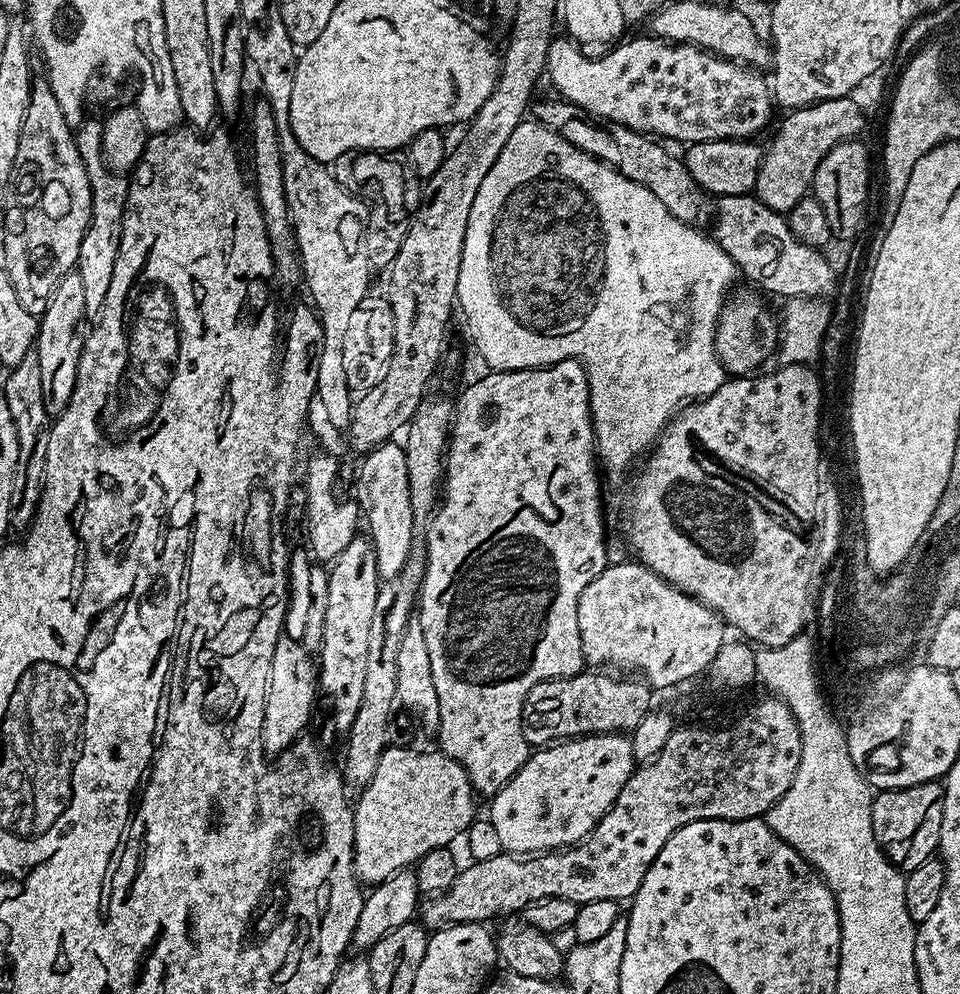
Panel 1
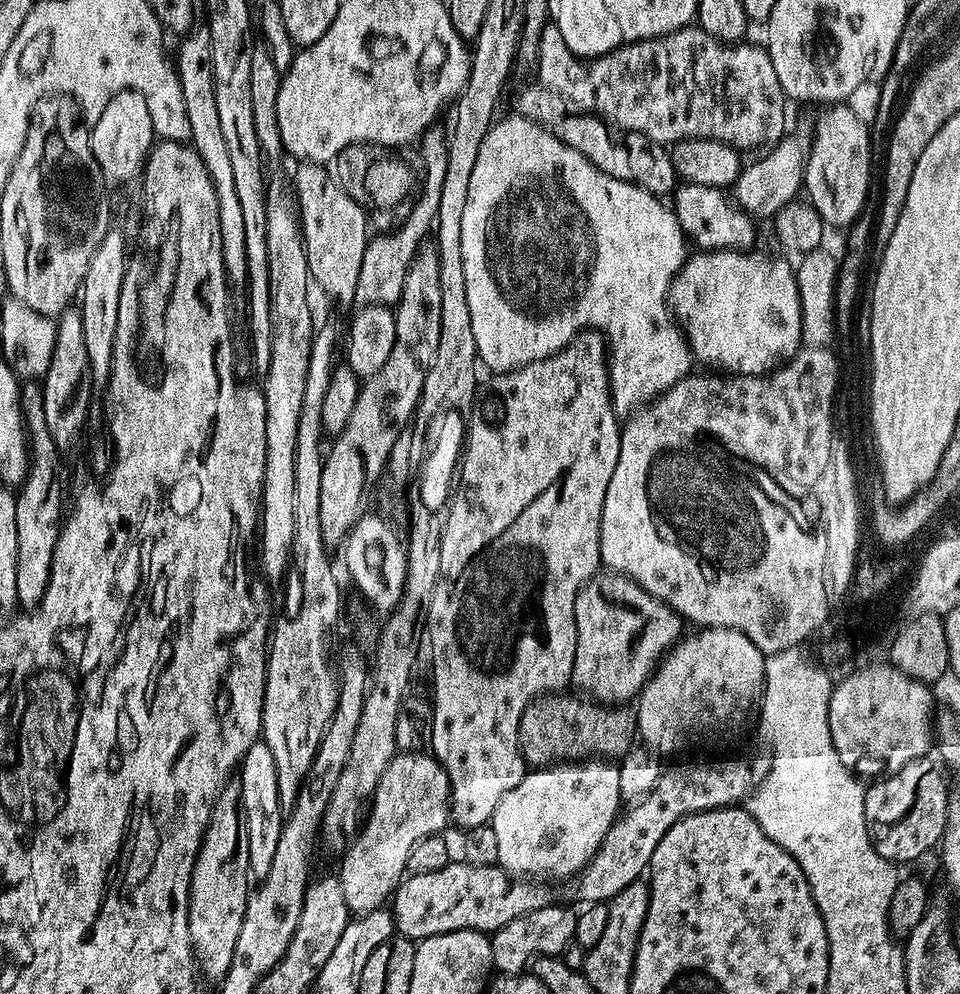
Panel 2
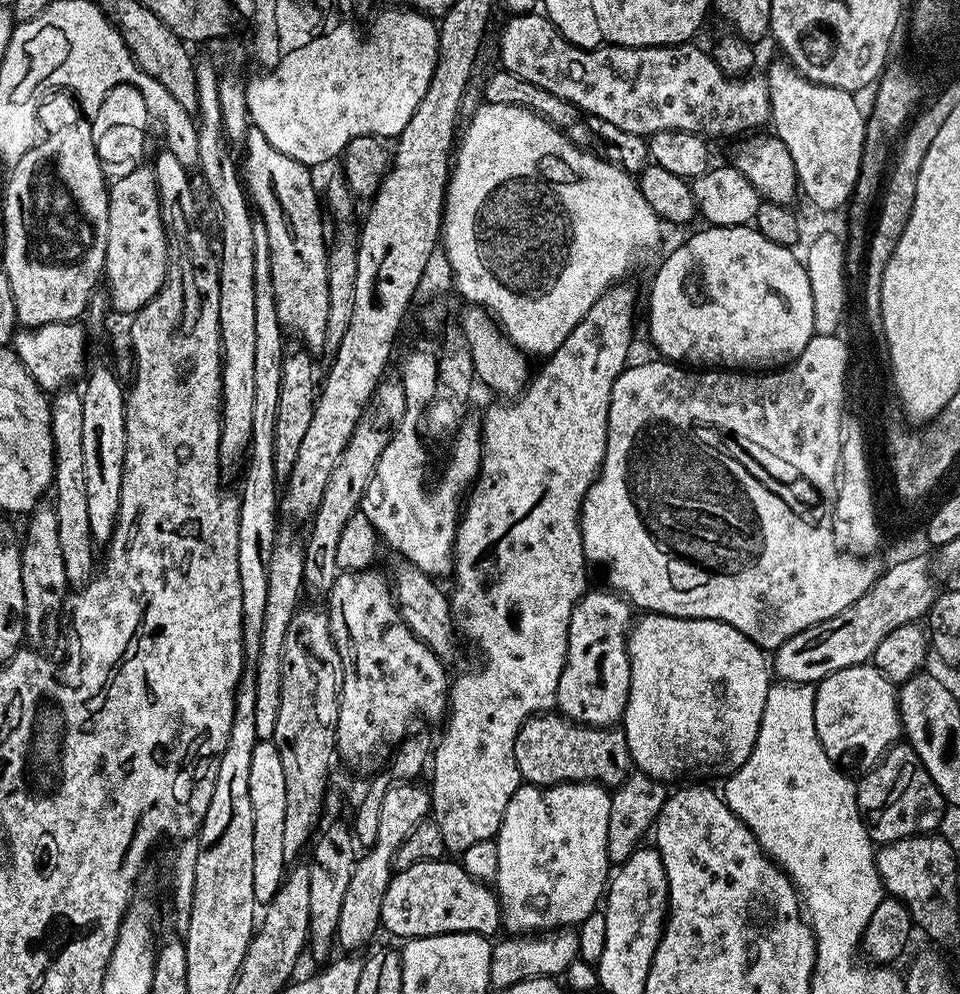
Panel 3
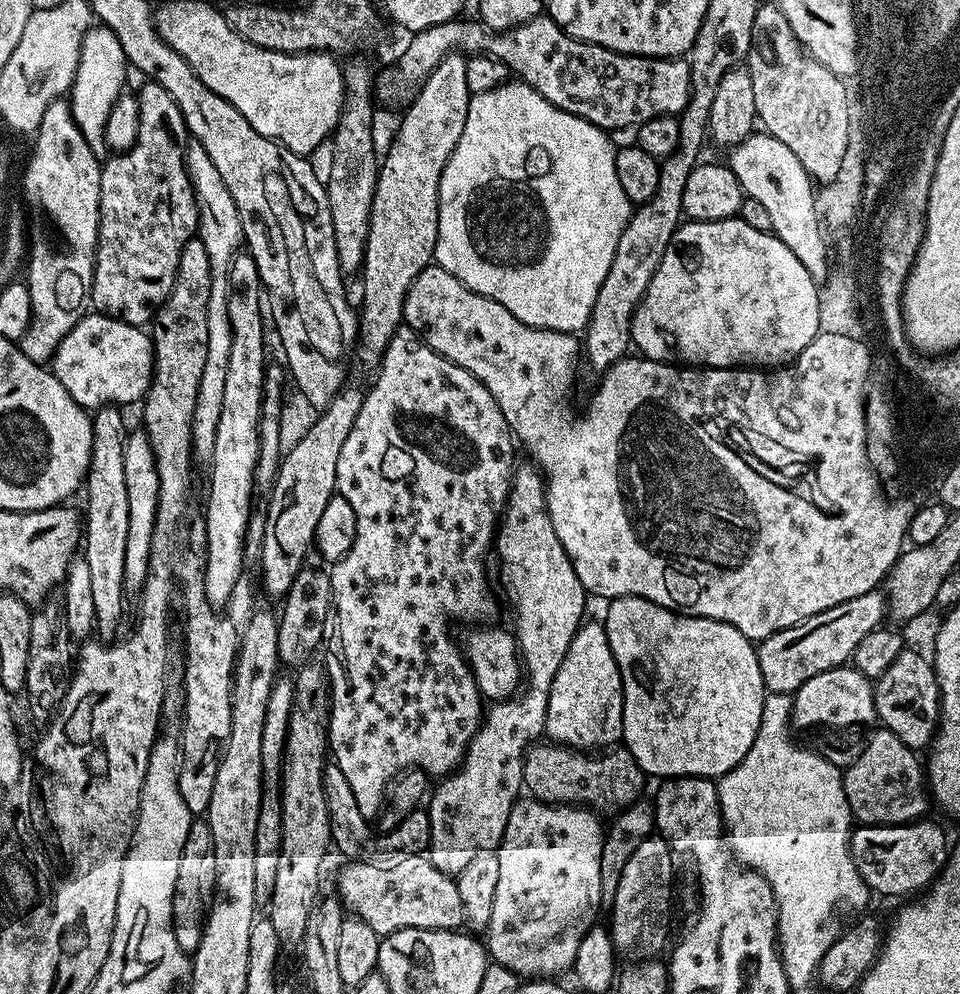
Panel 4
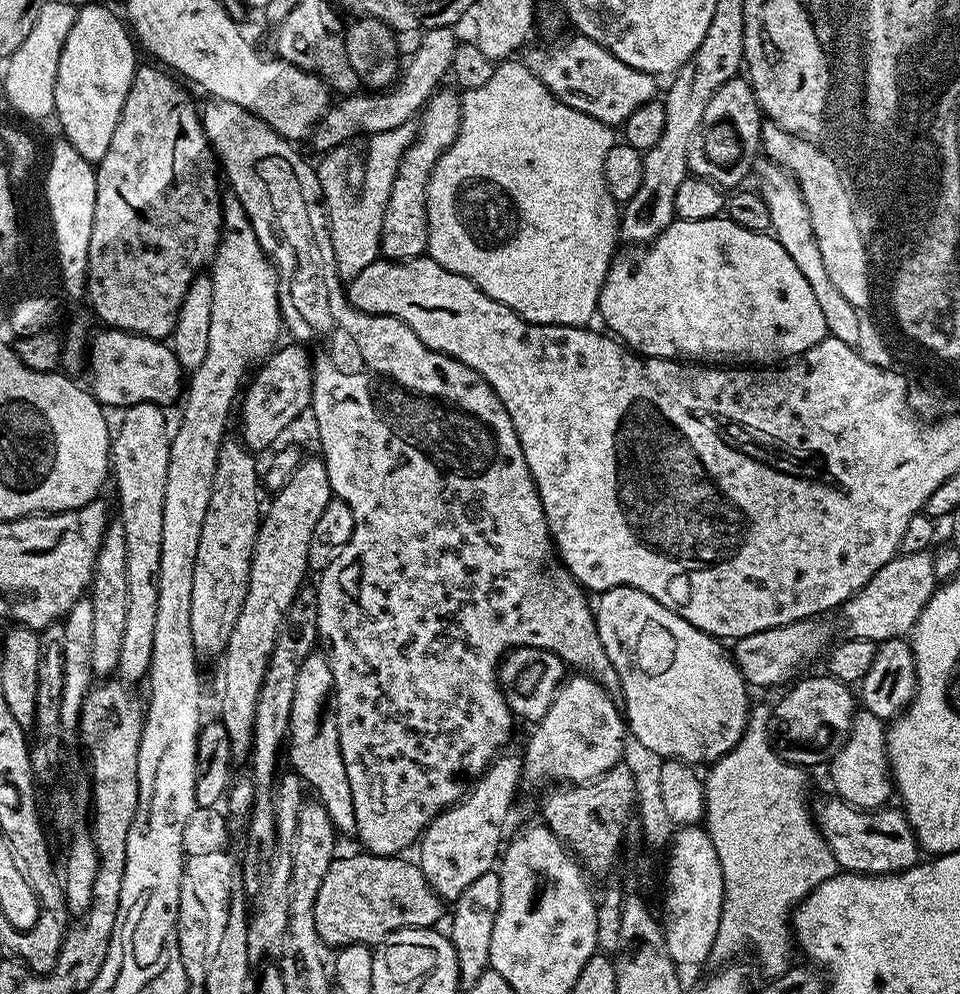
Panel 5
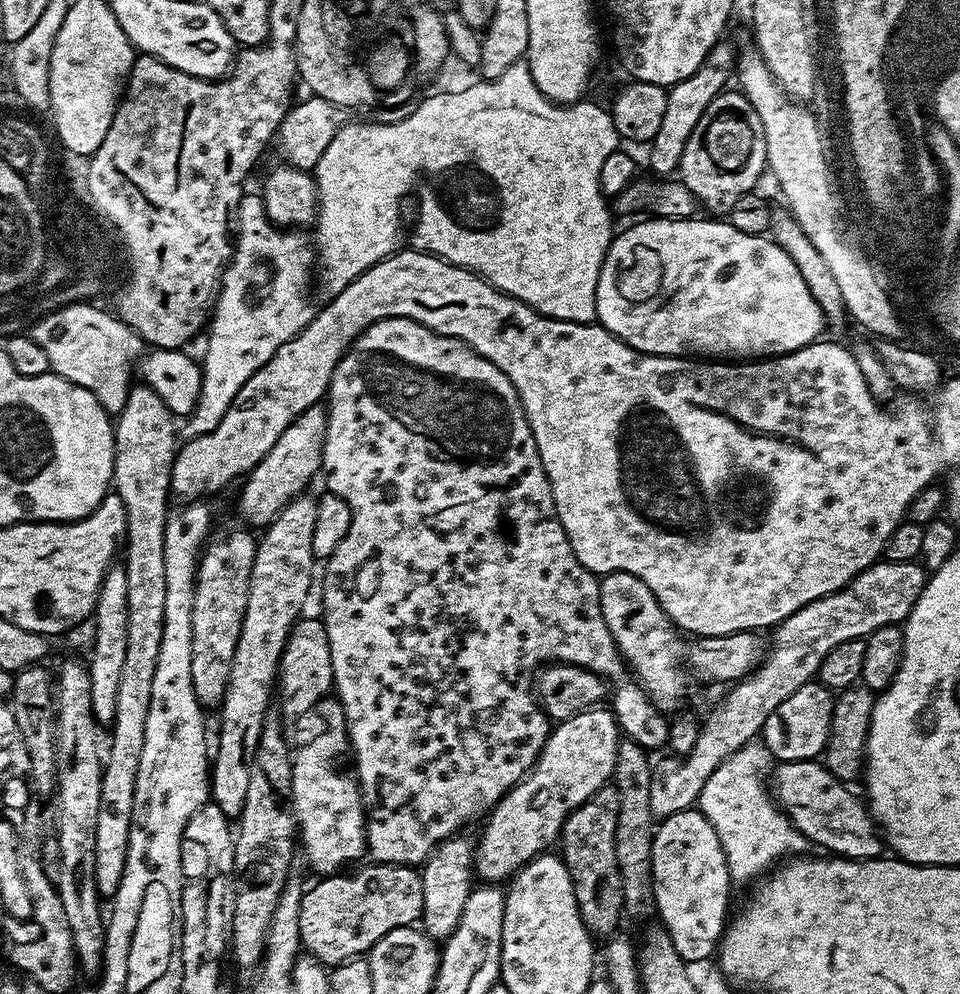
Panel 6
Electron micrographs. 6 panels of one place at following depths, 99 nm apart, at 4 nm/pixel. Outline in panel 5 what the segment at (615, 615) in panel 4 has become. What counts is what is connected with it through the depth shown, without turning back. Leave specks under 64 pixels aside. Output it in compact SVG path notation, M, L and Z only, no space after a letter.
M614 586L610 590L599 593L597 600L600 601L595 601L594 611L596 613L596 625L598 626L598 638L602 638L602 646L614 666L614 670L616 671L615 679L617 681L620 680L620 692L624 695L622 712L626 717L626 728L630 736L642 742L647 749L654 750L654 753L662 756L664 760L683 760L685 764L693 766L701 766L700 764L704 764L703 766L711 765L730 750L734 750L734 746L740 741L748 725L750 715L748 692L750 693L750 685L745 680L744 675L740 673L740 667L736 664L733 653L729 649L727 652L723 648L725 645L717 637L710 636L708 633L698 630L690 622L686 622L686 618L682 618L674 610L662 606L662 602L650 598L650 594L646 594L637 588Z

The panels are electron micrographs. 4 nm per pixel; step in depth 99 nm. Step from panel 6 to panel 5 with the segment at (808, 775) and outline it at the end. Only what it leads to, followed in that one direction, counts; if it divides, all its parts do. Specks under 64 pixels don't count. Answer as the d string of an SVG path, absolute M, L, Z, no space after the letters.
M839 798L832 800L815 801L814 819L817 828L824 836L824 841L834 854L837 865L846 872L860 872L863 876L889 876L891 872L904 872L912 868L921 859L922 849L916 840L916 835L911 826L908 825L908 817L903 811L892 809L892 806L885 806L875 810L861 810L853 804Z

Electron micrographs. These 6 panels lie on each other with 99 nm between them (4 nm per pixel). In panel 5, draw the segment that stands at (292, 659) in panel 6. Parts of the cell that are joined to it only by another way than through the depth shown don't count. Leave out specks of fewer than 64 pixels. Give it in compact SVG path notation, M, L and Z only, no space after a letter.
M313 654L302 662L302 670L298 670L298 683L294 685L294 706L287 730L286 760L292 763L291 771L307 787L309 784L316 791L313 792L315 799L319 800L326 814L330 814L330 822L337 833L352 834L356 831L354 802L350 794L350 778L346 778L346 766L338 746L336 713L329 710L334 700L334 674L330 674L328 661L327 655Z

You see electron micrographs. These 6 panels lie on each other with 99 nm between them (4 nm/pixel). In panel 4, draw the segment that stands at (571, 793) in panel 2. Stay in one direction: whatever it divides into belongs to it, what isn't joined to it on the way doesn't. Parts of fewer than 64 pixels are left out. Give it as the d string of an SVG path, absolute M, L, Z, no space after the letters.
M531 798L517 799L515 806L510 810L510 818L506 822L506 834L502 838L498 854L498 887L494 894L494 914L490 914L490 922L486 929L486 951L495 963L508 968L519 978L556 978L559 972L567 973L572 967L574 958L578 954L578 946L582 938L597 923L596 911L602 908L600 895L602 894L602 842L605 829L600 828L601 817L597 813L583 807L570 804L543 804L541 800Z

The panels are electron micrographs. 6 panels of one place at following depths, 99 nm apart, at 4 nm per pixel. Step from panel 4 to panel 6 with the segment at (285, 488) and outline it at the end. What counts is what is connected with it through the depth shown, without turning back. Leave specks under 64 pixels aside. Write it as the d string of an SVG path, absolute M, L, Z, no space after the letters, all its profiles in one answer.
M308 495L294 497L263 529L264 537L259 537L256 546L250 594L246 598L246 614L242 618L238 646L234 649L234 662L230 662L226 694L218 709L220 737L216 744L214 740L214 755L210 760L210 800L229 818L239 818L242 806L246 806L250 762L254 762L254 750L258 750L262 722L270 710L268 702L274 698L280 655L284 652L294 625L301 619L300 611L312 588L317 497Z

